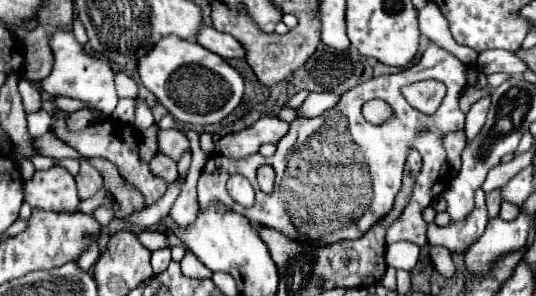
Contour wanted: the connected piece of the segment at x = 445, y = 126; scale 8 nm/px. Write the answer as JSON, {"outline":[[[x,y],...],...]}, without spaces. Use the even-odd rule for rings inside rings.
{"outline":[[[429,42],[423,50],[421,58],[403,72],[395,76],[379,76],[371,78],[351,90],[347,90],[341,100],[321,114],[319,118],[303,118],[301,138],[281,138],[277,142],[277,152],[271,158],[263,158],[261,154],[247,156],[245,160],[231,160],[227,156],[213,156],[207,160],[203,174],[197,184],[199,192],[199,206],[207,206],[211,200],[221,200],[227,208],[243,214],[257,226],[271,226],[289,238],[319,238],[317,234],[329,228],[343,228],[343,232],[335,232],[331,240],[341,238],[359,238],[363,236],[375,222],[379,222],[393,206],[395,194],[401,188],[401,174],[403,164],[407,158],[407,150],[415,148],[423,156],[423,172],[415,182],[411,192],[411,200],[407,208],[401,212],[399,220],[387,228],[387,242],[401,242],[409,240],[417,246],[427,244],[427,222],[423,220],[421,212],[425,206],[433,202],[433,198],[441,196],[447,182],[449,182],[449,166],[445,158],[445,150],[441,146],[441,136],[447,132],[461,130],[465,126],[465,112],[459,108],[459,96],[467,86],[467,72],[469,66],[457,60],[451,52],[441,48],[435,42]],[[419,80],[439,80],[447,86],[447,96],[443,98],[439,110],[433,116],[425,116],[417,108],[413,108],[403,96],[401,86],[413,84]],[[371,98],[381,98],[395,108],[395,116],[381,124],[369,124],[361,116],[363,102]],[[269,164],[275,168],[275,192],[265,196],[257,186],[257,168]],[[287,166],[289,166],[289,182],[287,182]],[[231,174],[245,174],[253,184],[257,198],[255,206],[247,208],[235,204],[225,190],[225,182]],[[327,200],[339,200],[333,212],[327,212]],[[321,214],[331,216],[331,220],[321,220]]]}

